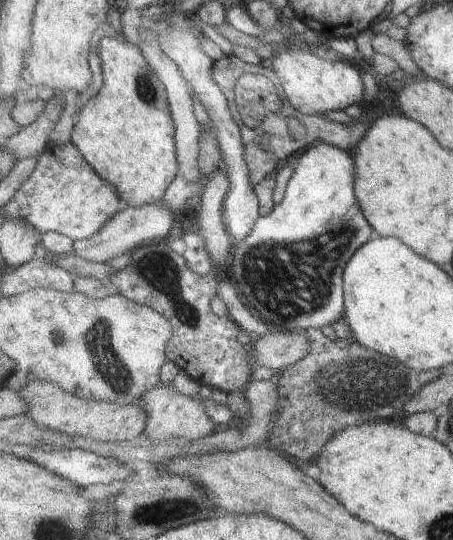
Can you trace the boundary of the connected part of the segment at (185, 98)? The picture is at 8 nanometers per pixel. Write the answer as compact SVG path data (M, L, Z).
M148 34L145 41L140 44L139 47L148 59L150 66L158 73L161 81L165 83L167 93L170 97L170 106L172 106L172 114L174 114L174 122L177 128L175 139L177 142L177 157L180 172L182 172L189 181L198 181L201 178L199 169L201 124L195 115L195 102L191 88L181 70L178 68L178 65L161 49L159 40L154 34Z

